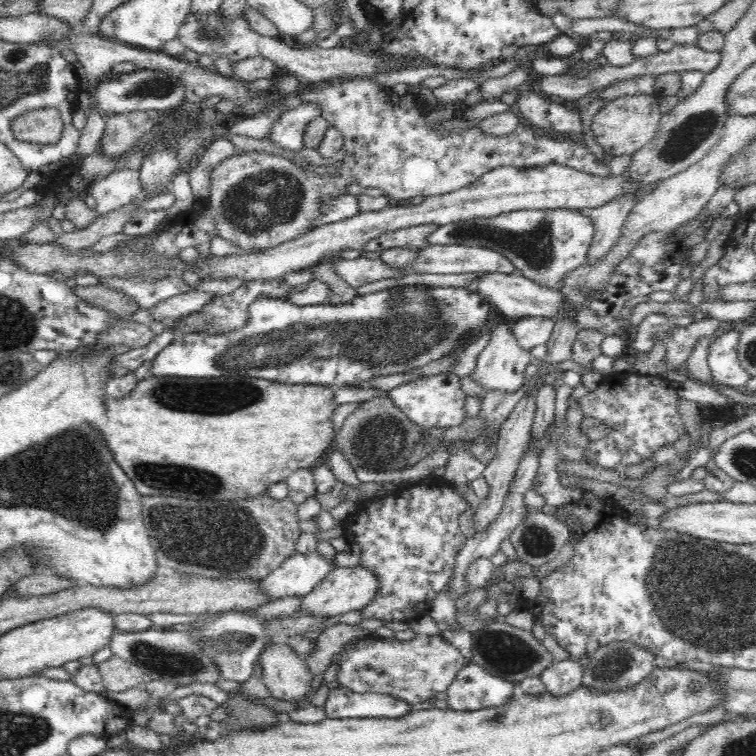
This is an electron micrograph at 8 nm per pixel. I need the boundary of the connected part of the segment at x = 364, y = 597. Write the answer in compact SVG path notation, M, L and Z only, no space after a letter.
M339 566L330 571L330 574L315 586L310 594L301 598L301 612L308 614L319 614L320 616L340 616L352 610L363 609L377 594L379 582L371 570L363 566Z

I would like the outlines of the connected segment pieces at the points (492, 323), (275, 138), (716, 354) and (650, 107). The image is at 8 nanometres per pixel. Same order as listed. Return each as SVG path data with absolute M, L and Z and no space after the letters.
M492 314L486 328L491 334L490 343L479 354L475 369L468 375L468 378L487 391L503 390L504 392L522 393L522 386L526 384L524 372L526 372L526 366L530 364L531 354L518 345L511 326L512 323L508 318L502 317L501 314Z
M302 102L280 115L270 130L270 138L276 145L286 150L300 151L304 146L306 126L322 116L318 103Z
M724 326L715 339L707 356L712 374L708 383L744 390L748 380L753 376L743 369L738 361L740 333L728 330L728 327Z
M634 94L617 97L598 111L592 119L591 130L604 152L614 156L632 155L648 144L659 128L662 116L656 94Z

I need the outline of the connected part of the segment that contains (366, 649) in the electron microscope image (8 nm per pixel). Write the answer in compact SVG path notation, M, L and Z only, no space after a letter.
M368 634L365 638L348 642L338 654L334 654L332 664L338 666L336 680L340 684L339 686L348 687L348 689L358 693L375 692L394 695L412 705L429 700L438 692L446 691L450 684L454 682L456 674L464 668L466 660L462 652L441 635L416 635L409 641L400 641L394 636L386 639Z

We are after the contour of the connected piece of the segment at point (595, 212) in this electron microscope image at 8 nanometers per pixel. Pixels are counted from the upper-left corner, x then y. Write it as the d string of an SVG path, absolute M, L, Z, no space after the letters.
M626 193L623 197L611 200L596 208L581 208L579 211L589 216L594 223L595 233L587 252L586 264L594 266L608 256L612 245L621 237L622 227L627 216L637 203L638 197Z

